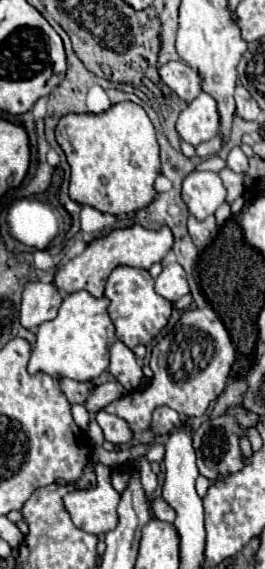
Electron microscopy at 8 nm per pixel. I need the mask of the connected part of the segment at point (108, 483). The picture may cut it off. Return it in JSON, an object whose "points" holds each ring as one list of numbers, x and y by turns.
{"points":[[97,463,95,473,94,489,66,493,64,505,78,529,100,535,112,531,118,525,116,505,120,501,120,493,112,487,111,469]]}

